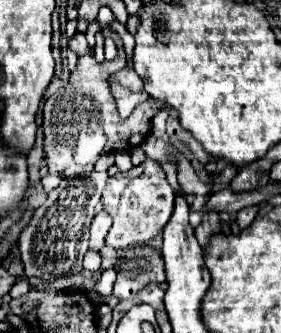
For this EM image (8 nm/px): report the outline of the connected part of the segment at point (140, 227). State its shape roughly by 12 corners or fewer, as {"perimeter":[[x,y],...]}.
{"perimeter":[[154,160],[112,176],[106,244],[154,240],[176,194]]}

